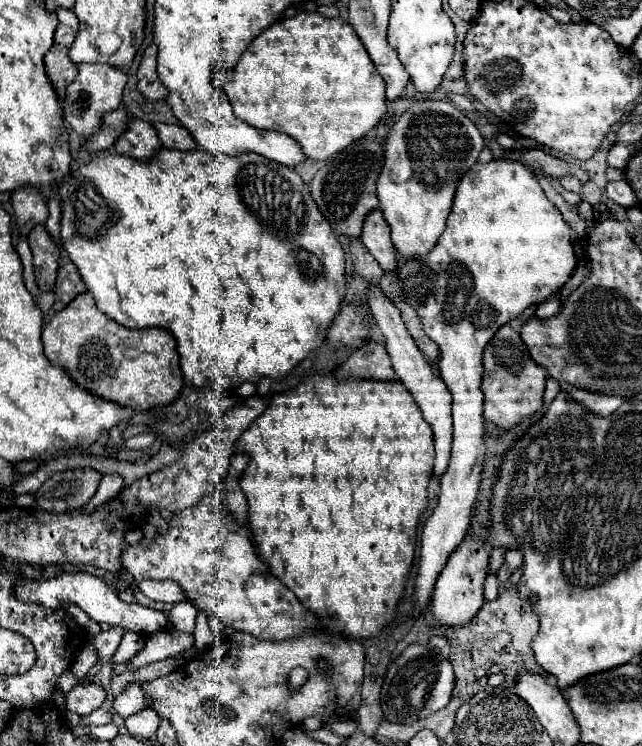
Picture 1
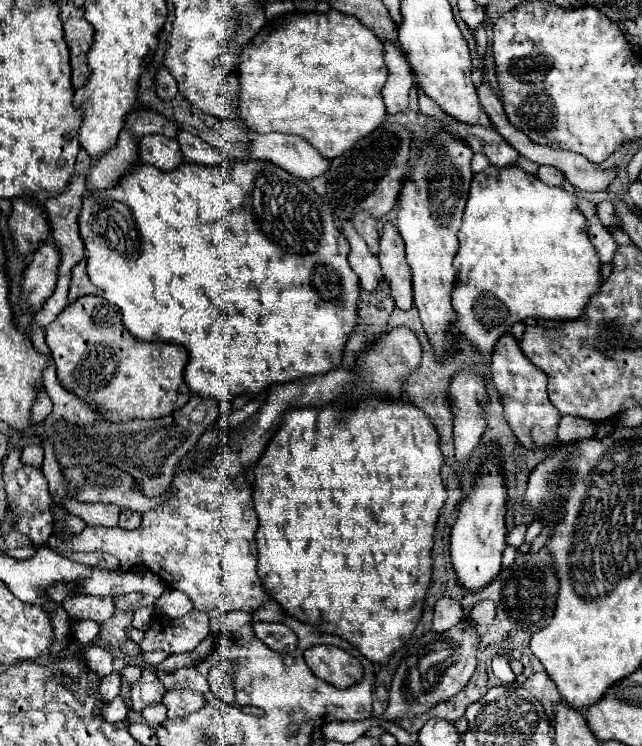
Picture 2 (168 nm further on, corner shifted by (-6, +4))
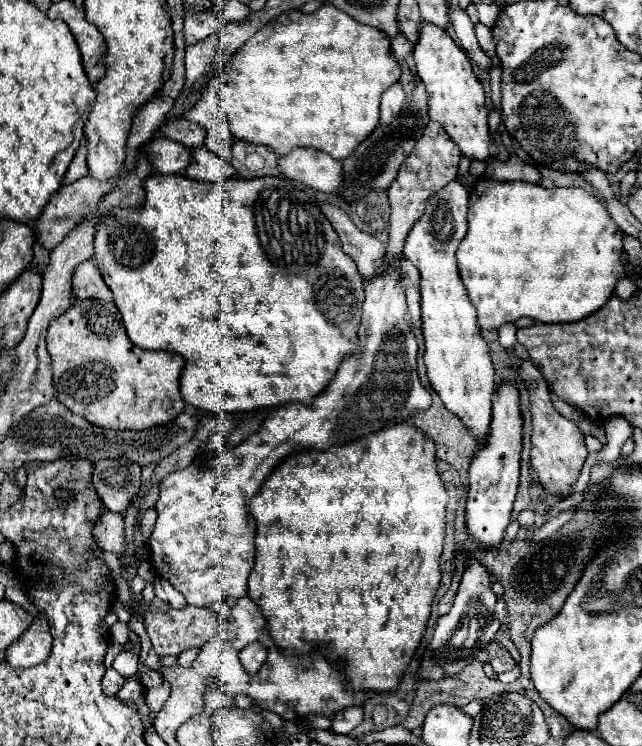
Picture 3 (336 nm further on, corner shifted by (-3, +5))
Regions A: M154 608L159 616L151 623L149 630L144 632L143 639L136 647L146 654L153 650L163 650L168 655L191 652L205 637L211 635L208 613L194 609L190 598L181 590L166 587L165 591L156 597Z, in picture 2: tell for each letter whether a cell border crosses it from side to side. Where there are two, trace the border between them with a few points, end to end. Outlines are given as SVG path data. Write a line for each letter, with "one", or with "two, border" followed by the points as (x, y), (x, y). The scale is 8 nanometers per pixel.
A: two, border (193, 609), (179, 617), (159, 616)

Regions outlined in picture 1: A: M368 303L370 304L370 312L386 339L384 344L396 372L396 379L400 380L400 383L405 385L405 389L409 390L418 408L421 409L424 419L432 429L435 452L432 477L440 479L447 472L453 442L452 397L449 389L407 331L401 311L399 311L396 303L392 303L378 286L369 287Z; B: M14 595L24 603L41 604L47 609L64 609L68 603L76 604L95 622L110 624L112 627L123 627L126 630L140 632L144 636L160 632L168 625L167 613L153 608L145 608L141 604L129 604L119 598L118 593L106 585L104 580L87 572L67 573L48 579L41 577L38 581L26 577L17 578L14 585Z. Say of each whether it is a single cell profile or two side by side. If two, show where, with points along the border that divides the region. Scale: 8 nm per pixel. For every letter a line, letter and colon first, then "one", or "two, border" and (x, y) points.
A: one
B: one

